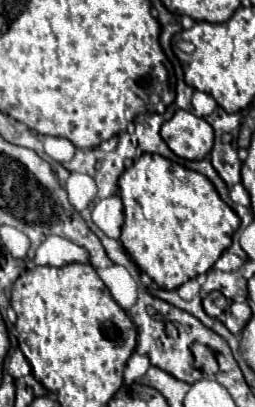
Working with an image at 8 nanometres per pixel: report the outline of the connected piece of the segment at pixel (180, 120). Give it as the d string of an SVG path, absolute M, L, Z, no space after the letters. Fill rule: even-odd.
M182 109L162 125L160 135L182 159L204 159L214 145L214 129L202 117Z

